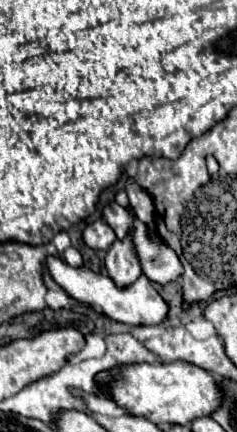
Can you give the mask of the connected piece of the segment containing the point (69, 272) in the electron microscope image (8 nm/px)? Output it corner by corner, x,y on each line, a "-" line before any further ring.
47,256
45,260
53,280
77,302
89,304
95,310
103,312
105,316
109,316
115,322
123,322
129,326
137,326
137,324
159,324
161,320
165,320
167,316
167,304
163,302
163,298
159,296
159,292
151,286
149,278
145,274
141,274
133,284
125,286
125,288
115,288
115,282
107,276
107,274
97,274
85,266
69,266
63,258
59,256

